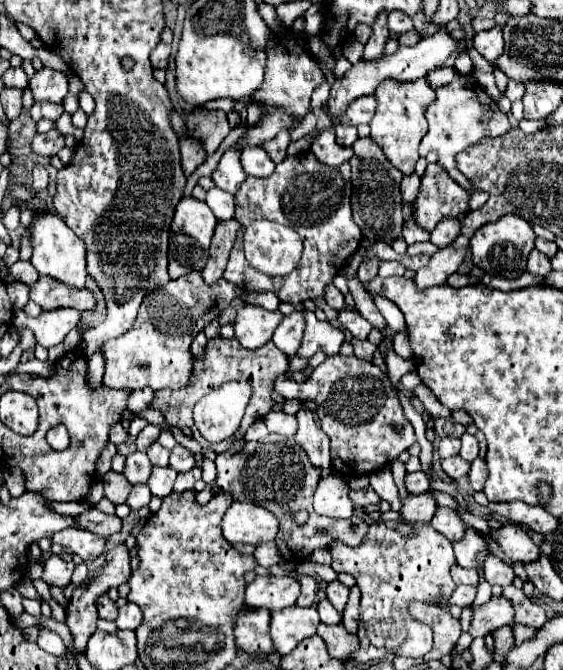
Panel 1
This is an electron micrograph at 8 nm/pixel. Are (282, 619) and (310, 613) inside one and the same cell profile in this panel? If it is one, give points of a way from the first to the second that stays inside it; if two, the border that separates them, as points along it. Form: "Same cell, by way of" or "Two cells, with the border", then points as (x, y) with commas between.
Same cell, by way of (296, 617)

